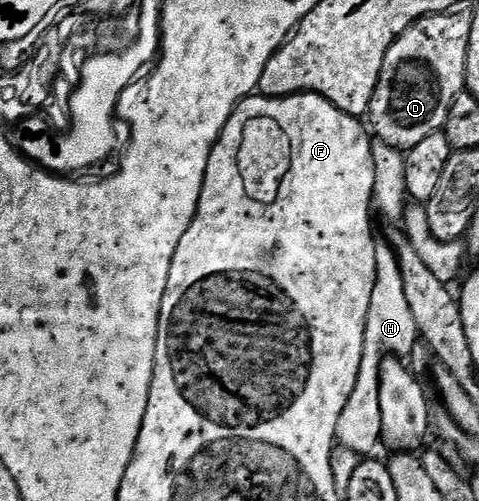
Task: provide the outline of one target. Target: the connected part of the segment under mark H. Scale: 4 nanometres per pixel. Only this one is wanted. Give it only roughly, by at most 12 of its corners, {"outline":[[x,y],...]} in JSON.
{"outline":[[375,240],[356,387],[337,444],[370,455],[382,440],[380,367],[419,348],[389,240]]}

